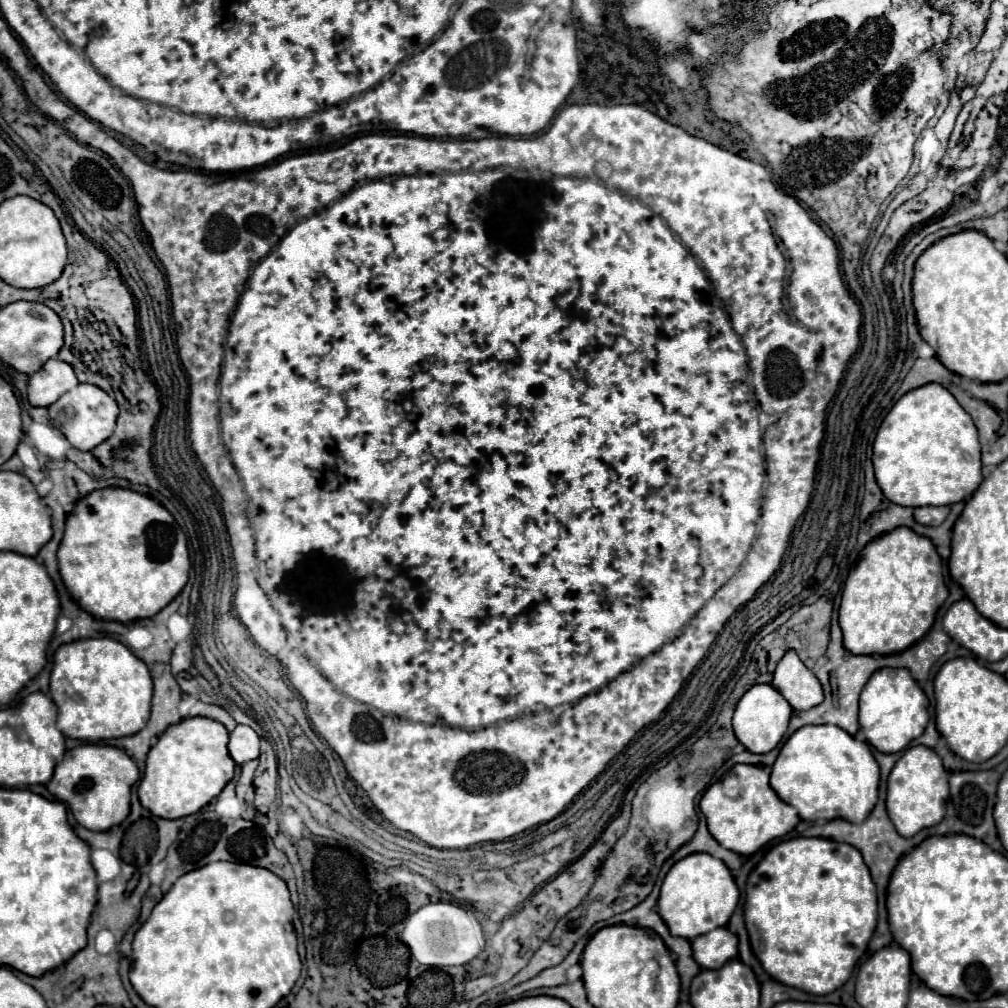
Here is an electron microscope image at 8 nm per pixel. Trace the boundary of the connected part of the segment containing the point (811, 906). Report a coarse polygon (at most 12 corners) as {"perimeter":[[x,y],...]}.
{"perimeter":[[795,837],[747,879],[779,983],[839,989],[877,925],[849,843]]}

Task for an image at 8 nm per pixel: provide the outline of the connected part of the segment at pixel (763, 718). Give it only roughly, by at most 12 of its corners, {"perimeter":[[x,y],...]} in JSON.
{"perimeter":[[773,685],[737,703],[733,731],[751,753],[783,739],[791,705]]}

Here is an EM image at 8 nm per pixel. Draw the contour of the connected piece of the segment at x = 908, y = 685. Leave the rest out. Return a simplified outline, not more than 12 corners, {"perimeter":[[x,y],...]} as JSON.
{"perimeter":[[909,669],[867,681],[859,725],[881,753],[897,753],[929,723],[929,699]]}

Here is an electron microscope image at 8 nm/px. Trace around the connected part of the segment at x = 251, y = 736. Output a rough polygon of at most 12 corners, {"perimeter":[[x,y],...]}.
{"perimeter":[[237,725],[229,755],[237,765],[259,757],[259,735]]}

